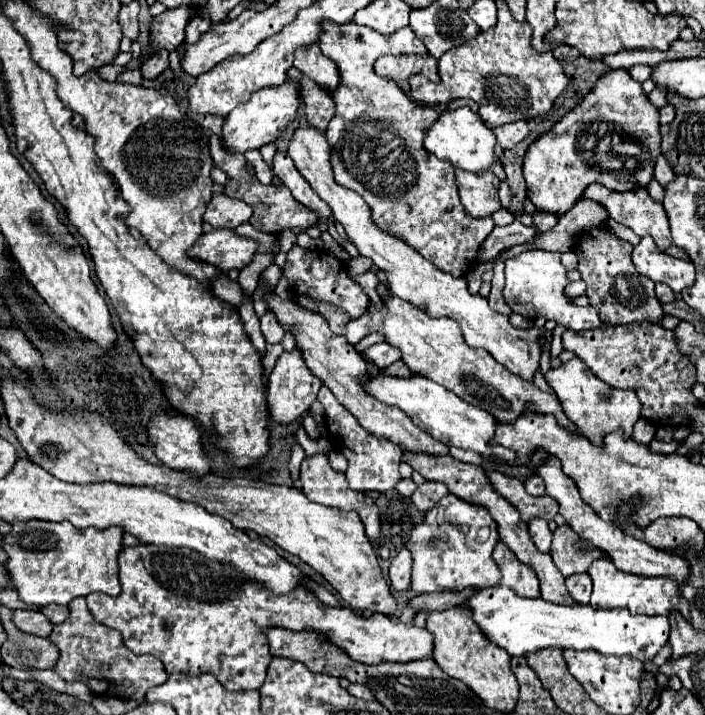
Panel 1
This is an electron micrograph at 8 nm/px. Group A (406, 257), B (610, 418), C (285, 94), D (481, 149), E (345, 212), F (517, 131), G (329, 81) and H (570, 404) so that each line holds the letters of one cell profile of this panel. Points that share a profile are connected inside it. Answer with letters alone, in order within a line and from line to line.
A E
B H
C
D
F
G

